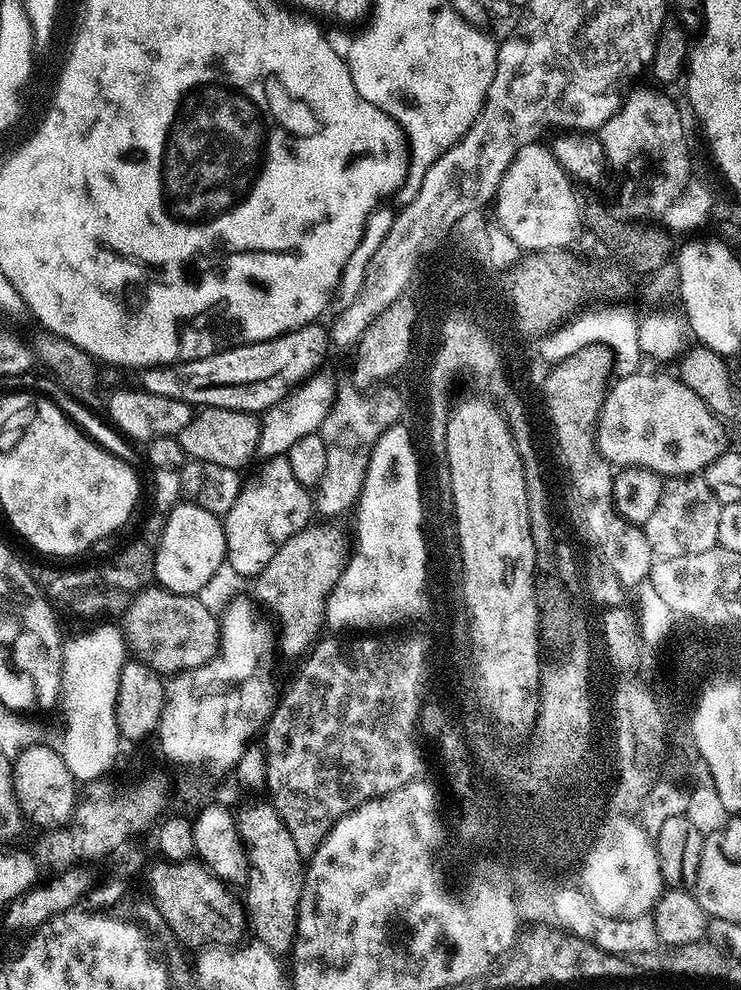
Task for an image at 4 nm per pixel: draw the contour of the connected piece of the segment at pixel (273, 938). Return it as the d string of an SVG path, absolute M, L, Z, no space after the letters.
M271 803L252 804L235 813L236 829L248 851L248 883L242 903L246 909L246 924L255 939L265 944L271 952L291 953L296 942L296 919L304 889L305 857L298 854L290 830Z

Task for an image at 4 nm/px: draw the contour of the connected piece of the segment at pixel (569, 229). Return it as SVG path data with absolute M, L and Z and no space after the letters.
M543 143L527 144L518 150L502 178L500 193L501 220L508 232L522 245L547 247L549 244L575 245L582 233L582 200L572 187L574 181L554 158L551 147Z

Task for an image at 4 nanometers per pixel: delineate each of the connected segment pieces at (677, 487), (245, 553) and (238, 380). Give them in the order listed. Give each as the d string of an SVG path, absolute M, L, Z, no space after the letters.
M703 475L673 476L665 479L662 498L658 498L658 506L654 514L646 518L642 525L646 542L650 542L653 557L682 558L690 554L702 554L705 550L717 547L718 514L722 505L714 498L714 490L706 486Z
M287 455L270 456L263 463L249 480L247 477L243 481L234 506L222 517L227 567L248 578L255 578L287 540L314 520L313 493L294 478Z
M323 323L307 324L293 332L275 336L272 340L263 340L257 344L237 343L228 346L225 352L216 352L213 356L200 354L174 364L159 364L156 368L146 368L139 373L139 387L150 394L162 394L166 398L178 398L182 402L200 408L225 408L263 414L273 408L279 400L285 400L293 388L300 387L310 376L317 375L328 356L330 332Z

